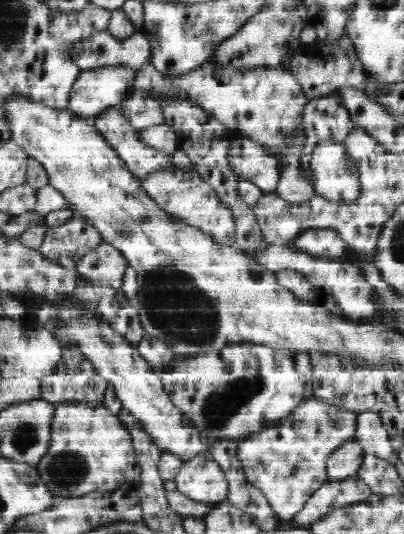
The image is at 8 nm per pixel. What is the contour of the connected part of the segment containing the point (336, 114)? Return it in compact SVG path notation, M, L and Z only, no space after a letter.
M337 91L310 100L302 113L301 128L305 141L300 155L300 171L306 180L313 184L310 157L315 146L322 141L342 143L357 124L353 123L350 113L338 100Z

